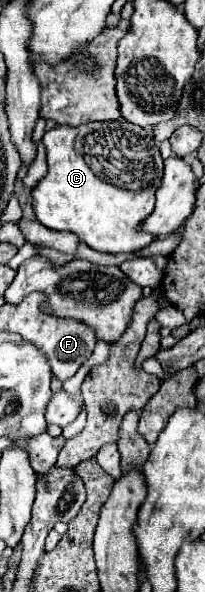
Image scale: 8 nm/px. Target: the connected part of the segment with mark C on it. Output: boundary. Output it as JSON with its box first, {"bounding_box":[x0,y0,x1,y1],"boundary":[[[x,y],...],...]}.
{"bounding_box":[33,121,163,253],"boundary":[[[99,121],[99,123],[87,123],[87,125],[79,125],[79,127],[59,125],[59,127],[55,127],[55,129],[51,129],[51,131],[45,133],[43,143],[47,147],[47,165],[49,165],[49,171],[39,181],[39,185],[33,189],[33,211],[35,211],[35,217],[37,217],[39,223],[43,223],[45,227],[55,229],[55,231],[71,231],[81,241],[85,241],[91,249],[101,251],[101,253],[135,253],[135,251],[145,249],[149,243],[153,243],[157,239],[157,235],[145,233],[145,231],[139,229],[139,225],[153,213],[155,191],[159,189],[161,179],[163,179],[163,159],[161,159],[159,147],[155,145],[151,129],[141,129],[141,127],[137,127],[133,123],[125,123],[125,121]]]}

